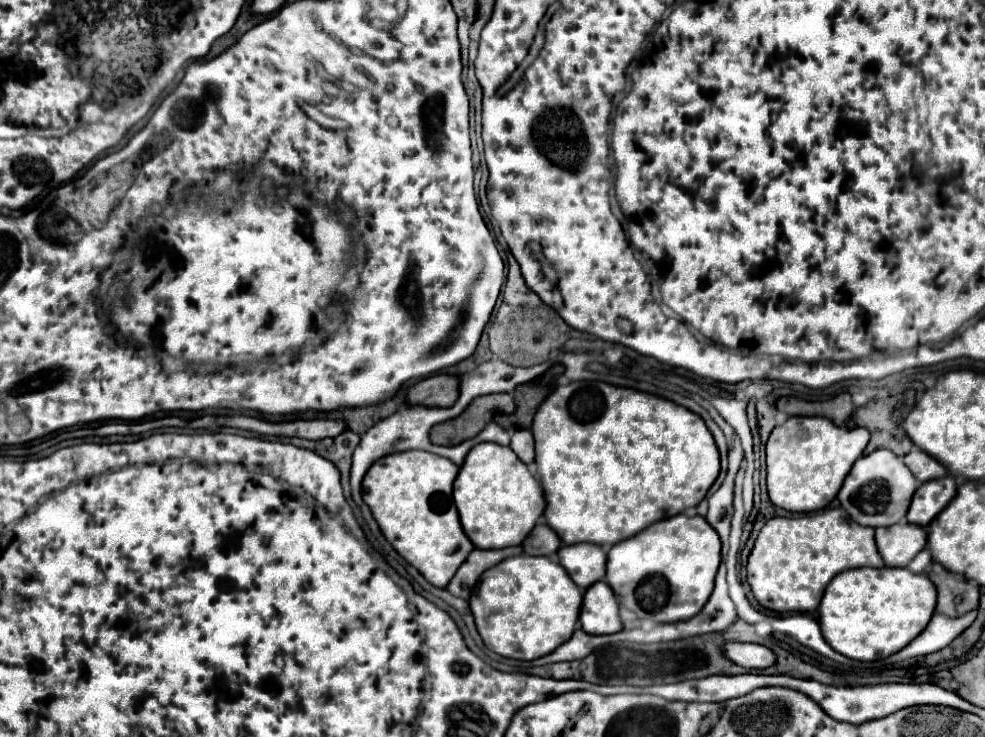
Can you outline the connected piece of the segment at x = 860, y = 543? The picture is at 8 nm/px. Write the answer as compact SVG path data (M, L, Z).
M832 508L832 510L822 510L798 518L772 518L764 524L760 530L756 544L750 552L748 558L748 584L756 596L756 600L774 612L812 612L818 608L822 594L828 586L828 582L844 570L850 568L882 568L884 562L876 550L874 544L874 530L856 524L844 508Z

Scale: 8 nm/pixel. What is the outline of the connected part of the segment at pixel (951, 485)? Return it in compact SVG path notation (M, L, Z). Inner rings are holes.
M944 476L938 480L924 482L910 504L910 510L906 514L910 524L928 526L956 496L956 480L954 476Z

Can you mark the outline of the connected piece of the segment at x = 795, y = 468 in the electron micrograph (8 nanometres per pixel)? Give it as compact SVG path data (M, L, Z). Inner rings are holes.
M792 416L782 426L776 426L766 442L766 470L768 470L766 484L768 484L768 494L772 504L790 512L814 512L826 508L836 498L844 482L844 476L850 472L852 464L864 452L868 440L870 440L870 432L866 428L846 430L834 426L828 418L820 418L820 416L806 416L806 418Z

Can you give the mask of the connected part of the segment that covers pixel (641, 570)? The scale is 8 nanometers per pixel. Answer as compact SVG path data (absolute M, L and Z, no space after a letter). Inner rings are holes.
M684 513L660 520L640 534L614 544L608 552L608 584L614 594L624 600L626 608L636 612L638 618L652 618L656 622L680 622L696 616L708 602L714 578L720 566L720 538L716 530L702 516L688 517Z

